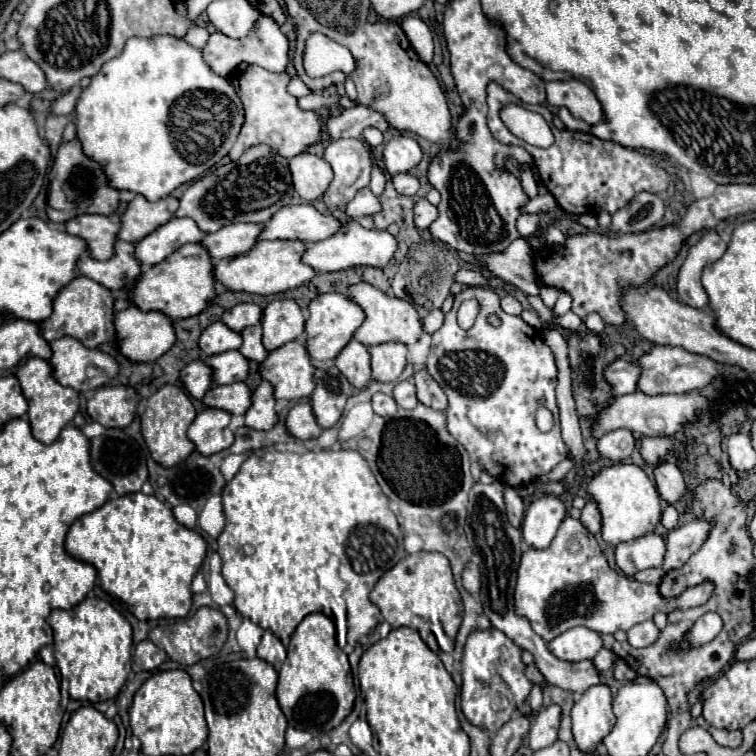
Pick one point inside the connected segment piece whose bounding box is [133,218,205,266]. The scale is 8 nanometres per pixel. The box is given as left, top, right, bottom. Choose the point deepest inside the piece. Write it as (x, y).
(156, 246)

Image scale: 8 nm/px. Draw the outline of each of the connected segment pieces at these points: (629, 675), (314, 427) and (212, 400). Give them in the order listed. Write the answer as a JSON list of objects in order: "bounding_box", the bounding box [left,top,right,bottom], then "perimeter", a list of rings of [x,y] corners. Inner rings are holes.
[{"bounding_box":[614,659,637,681],"perimeter":[[[618,659],[616,661],[615,669],[614,669],[614,678],[616,680],[629,680],[632,681],[637,673],[633,670],[624,660]]]},{"bounding_box":[285,402,321,440],"perimeter":[[[301,402],[293,406],[285,418],[285,428],[293,438],[299,440],[309,440],[311,436],[317,438],[321,434],[319,424],[315,422],[315,416],[311,414],[311,406],[307,402]]]},{"bounding_box":[203,382,251,414],"perimeter":[[[233,382],[227,386],[213,386],[205,396],[203,404],[219,408],[229,414],[243,414],[251,406],[251,390],[245,382]]]}]

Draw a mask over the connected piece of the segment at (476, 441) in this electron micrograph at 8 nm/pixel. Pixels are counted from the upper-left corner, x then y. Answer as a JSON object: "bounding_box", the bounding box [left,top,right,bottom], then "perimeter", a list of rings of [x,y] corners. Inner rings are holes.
{"bounding_box":[427,288,567,486],"perimeter":[[[467,288],[461,294],[455,296],[453,308],[449,314],[445,314],[443,326],[433,334],[431,352],[427,358],[427,372],[439,382],[443,392],[449,398],[447,406],[447,430],[451,436],[455,436],[469,452],[473,460],[477,460],[483,470],[489,474],[497,474],[495,478],[501,480],[507,486],[525,486],[535,476],[549,472],[555,468],[561,460],[567,456],[567,446],[561,440],[559,430],[559,412],[555,402],[555,380],[557,380],[557,366],[553,360],[551,350],[543,342],[543,336],[539,330],[531,328],[527,322],[523,322],[519,316],[505,314],[499,306],[499,296],[491,288]],[[475,298],[479,302],[479,314],[475,318],[475,324],[469,330],[463,330],[457,324],[457,308],[461,302]],[[497,314],[501,318],[501,326],[493,328],[487,324],[487,316]],[[539,406],[545,406],[551,410],[555,418],[555,426],[549,432],[541,432],[535,424],[535,410]]]}

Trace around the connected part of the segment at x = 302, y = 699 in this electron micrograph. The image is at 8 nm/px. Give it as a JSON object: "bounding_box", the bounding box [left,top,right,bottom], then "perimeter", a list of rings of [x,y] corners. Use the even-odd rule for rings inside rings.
{"bounding_box":[277,614,355,734],"perimeter":[[[311,614],[293,632],[287,646],[287,660],[279,670],[277,684],[279,706],[293,728],[321,734],[337,728],[351,712],[355,686],[347,654],[337,646],[335,624],[325,614]]]}

